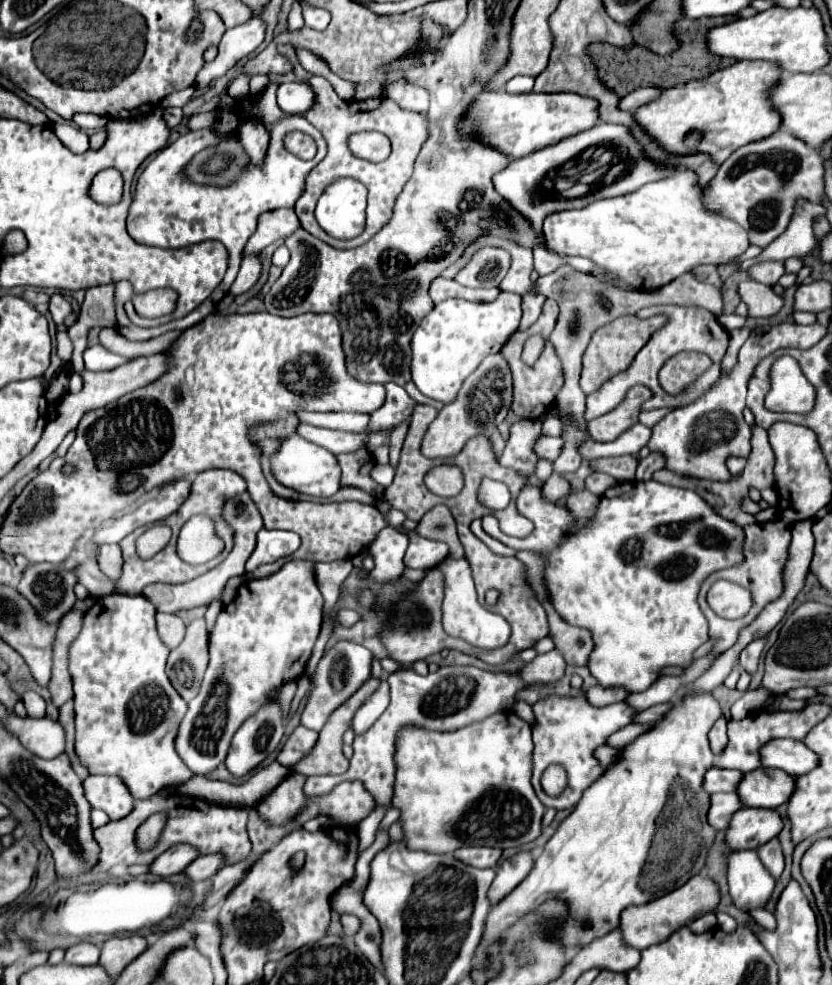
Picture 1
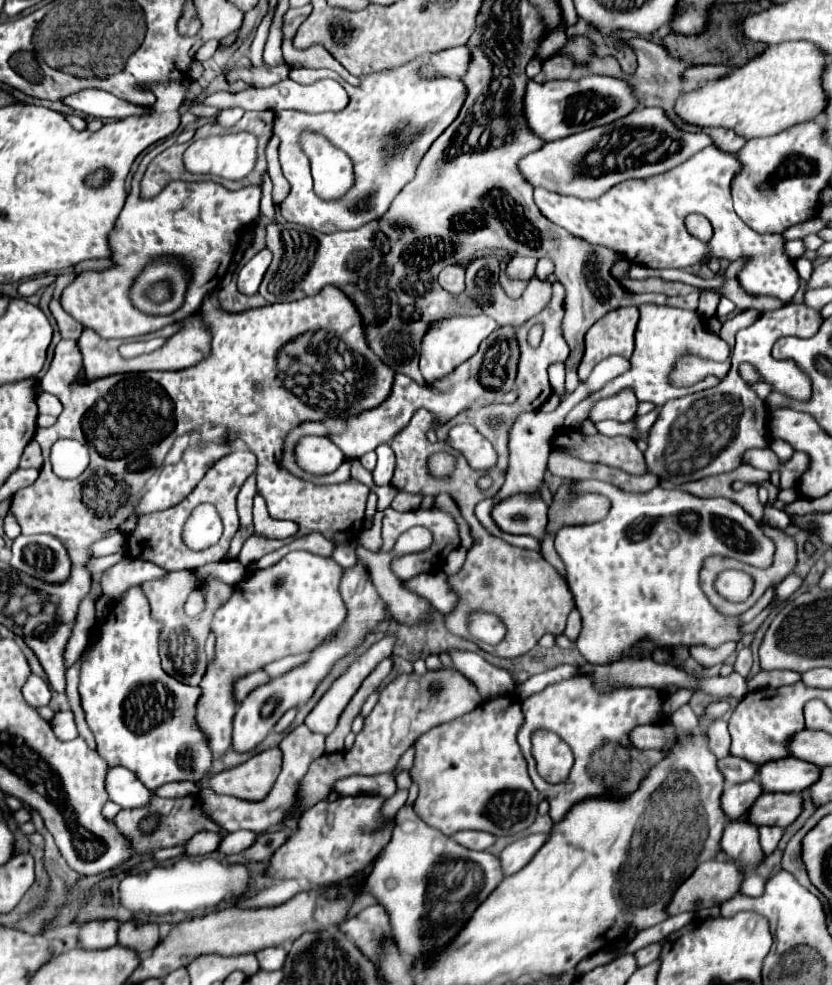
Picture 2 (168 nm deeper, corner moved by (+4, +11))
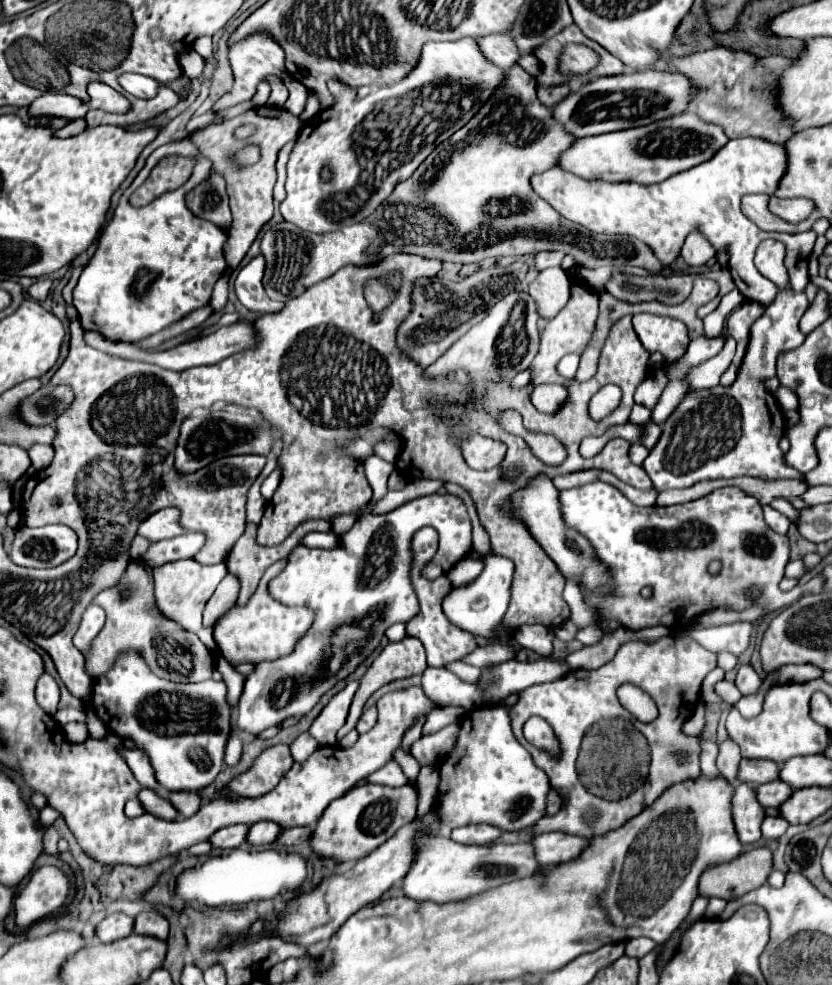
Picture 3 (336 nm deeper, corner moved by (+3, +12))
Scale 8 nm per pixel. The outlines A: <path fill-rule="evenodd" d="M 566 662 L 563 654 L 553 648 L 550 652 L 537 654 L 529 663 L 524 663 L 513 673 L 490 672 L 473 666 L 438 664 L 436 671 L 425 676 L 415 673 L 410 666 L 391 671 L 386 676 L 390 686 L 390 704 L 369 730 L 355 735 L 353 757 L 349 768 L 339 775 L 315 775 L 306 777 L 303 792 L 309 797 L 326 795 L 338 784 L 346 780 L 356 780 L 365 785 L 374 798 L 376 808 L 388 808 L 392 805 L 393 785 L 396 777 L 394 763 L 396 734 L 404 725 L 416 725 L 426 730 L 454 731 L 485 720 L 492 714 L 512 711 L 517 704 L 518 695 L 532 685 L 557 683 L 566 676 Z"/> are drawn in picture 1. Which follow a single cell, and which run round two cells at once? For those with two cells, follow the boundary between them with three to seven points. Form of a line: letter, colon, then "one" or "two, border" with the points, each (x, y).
A: one

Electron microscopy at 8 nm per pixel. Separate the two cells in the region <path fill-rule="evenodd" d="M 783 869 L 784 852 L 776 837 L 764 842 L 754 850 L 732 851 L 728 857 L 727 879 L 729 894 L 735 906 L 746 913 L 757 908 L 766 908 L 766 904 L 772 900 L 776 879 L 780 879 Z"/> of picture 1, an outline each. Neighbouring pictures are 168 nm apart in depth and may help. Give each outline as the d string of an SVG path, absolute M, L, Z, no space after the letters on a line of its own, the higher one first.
M771 838L768 842L764 842L757 849L754 849L754 852L769 875L773 876L773 879L780 879L784 869L784 852L782 852L779 839Z
M754 850L732 851L727 879L732 901L746 913L766 908L776 888L776 879L769 875Z

